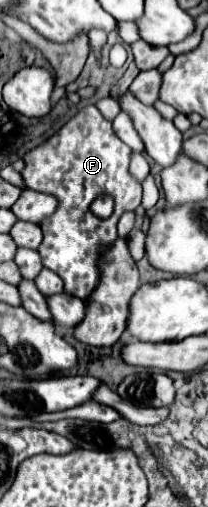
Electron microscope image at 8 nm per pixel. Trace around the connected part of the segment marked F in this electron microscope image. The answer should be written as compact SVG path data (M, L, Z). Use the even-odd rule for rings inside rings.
M93 105L79 109L77 115L71 117L55 135L51 135L45 143L37 145L35 149L23 155L23 161L25 161L25 169L21 171L23 183L33 191L55 195L59 203L55 209L55 215L49 215L47 219L39 223L43 231L43 241L37 253L41 255L43 267L55 271L63 279L63 285L65 285L63 291L79 299L87 299L87 295L91 295L91 291L95 289L95 283L99 281L99 265L97 265L99 253L103 245L109 245L117 239L119 217L127 211L135 211L141 205L141 185L129 173L129 157L131 157L131 149L115 135L111 121L103 119L103 115L99 115L97 107ZM99 195L111 195L115 199L115 211L109 219L99 219L89 211L89 205Z

